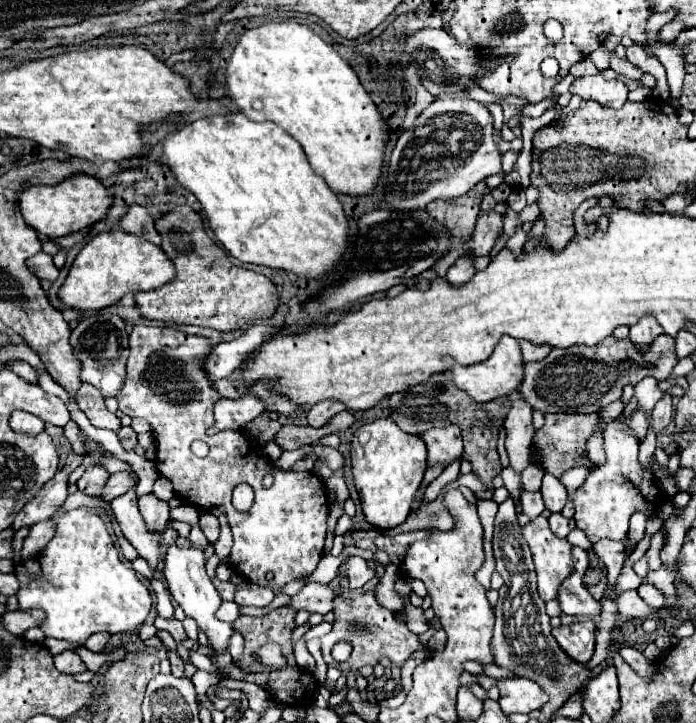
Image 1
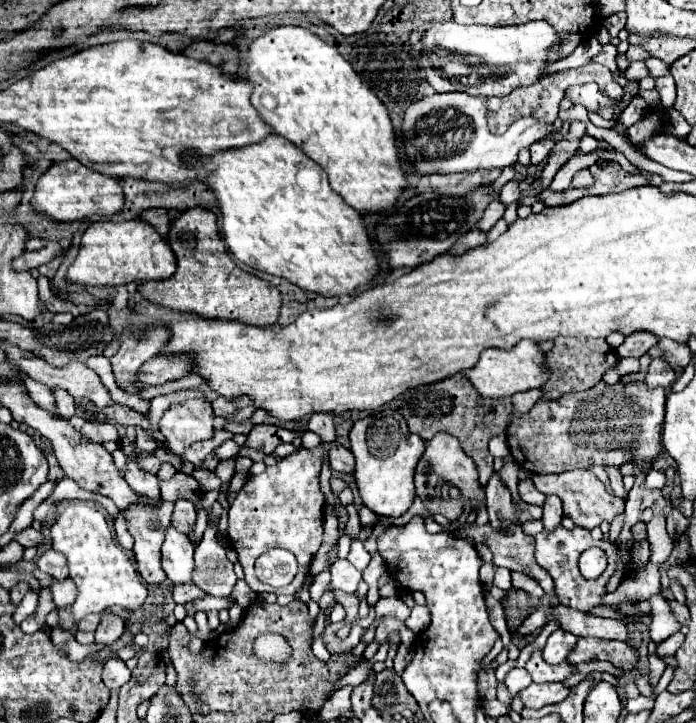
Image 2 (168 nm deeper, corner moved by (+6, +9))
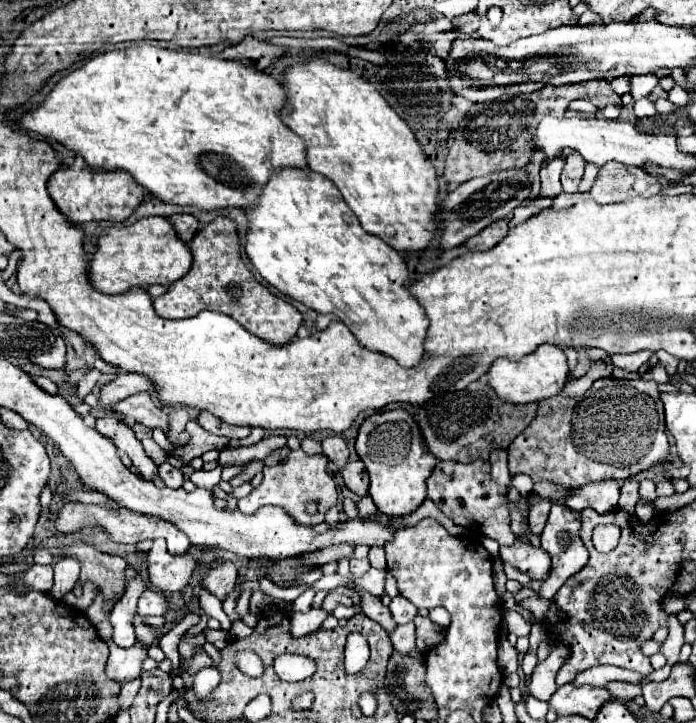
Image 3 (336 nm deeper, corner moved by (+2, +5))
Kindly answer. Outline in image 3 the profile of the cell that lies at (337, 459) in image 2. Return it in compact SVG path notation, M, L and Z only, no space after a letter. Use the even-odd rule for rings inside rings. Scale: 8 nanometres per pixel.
M360 460L348 462L340 470L340 476L344 478L348 490L352 490L358 496L368 496L368 472Z

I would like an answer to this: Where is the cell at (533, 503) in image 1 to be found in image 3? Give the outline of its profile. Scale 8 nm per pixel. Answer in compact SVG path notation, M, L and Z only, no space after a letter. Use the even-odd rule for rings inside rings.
M532 494L532 508L530 508L528 522L530 522L530 530L534 534L542 534L546 518L548 518L548 512L550 512L550 506L552 506L552 502L548 502L548 500Z

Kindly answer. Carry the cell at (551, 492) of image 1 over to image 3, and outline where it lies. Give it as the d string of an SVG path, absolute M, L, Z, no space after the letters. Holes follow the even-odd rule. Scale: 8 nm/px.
M554 504L552 506L548 522L546 522L546 528L542 532L542 550L546 550L550 554L552 566L550 566L550 574L546 576L546 580L540 586L538 598L552 600L554 594L558 592L558 586L562 586L576 572L580 572L582 566L586 566L586 562L588 562L588 550L582 544L580 528L582 528L582 516L580 516L580 512L574 512L568 506L562 506L562 504Z

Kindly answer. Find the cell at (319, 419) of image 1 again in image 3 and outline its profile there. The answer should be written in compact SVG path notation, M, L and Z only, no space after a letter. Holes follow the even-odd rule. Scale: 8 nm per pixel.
M330 436L330 438L322 440L322 448L324 448L324 454L330 458L330 462L334 462L338 468L346 466L348 448L346 448L346 442L340 436Z

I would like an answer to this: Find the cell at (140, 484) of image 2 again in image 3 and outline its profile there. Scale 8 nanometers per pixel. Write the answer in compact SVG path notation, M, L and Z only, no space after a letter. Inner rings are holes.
M104 416L104 418L96 420L96 430L100 434L104 434L106 438L110 438L118 446L118 450L124 450L130 456L134 468L140 470L144 480L152 480L158 474L156 464L146 456L140 440L134 436L134 430L130 426L126 426L120 418Z

